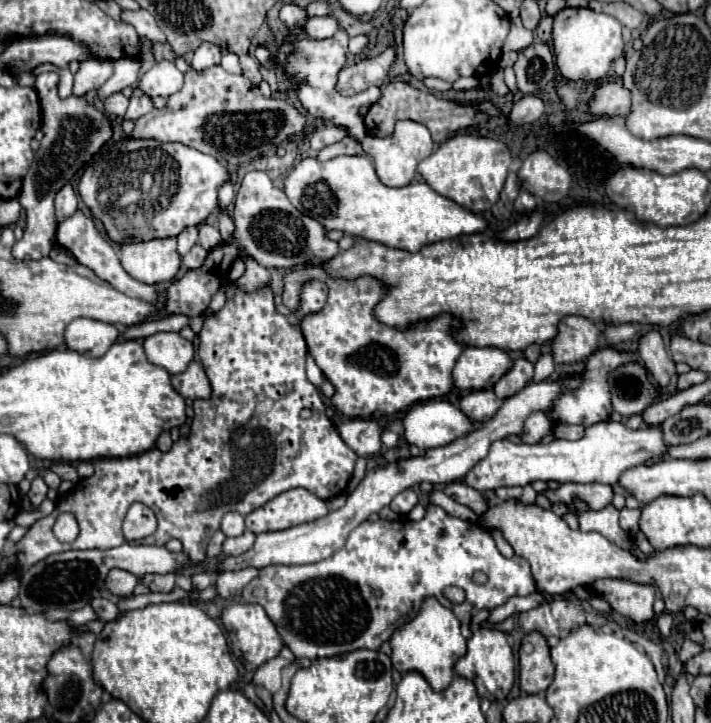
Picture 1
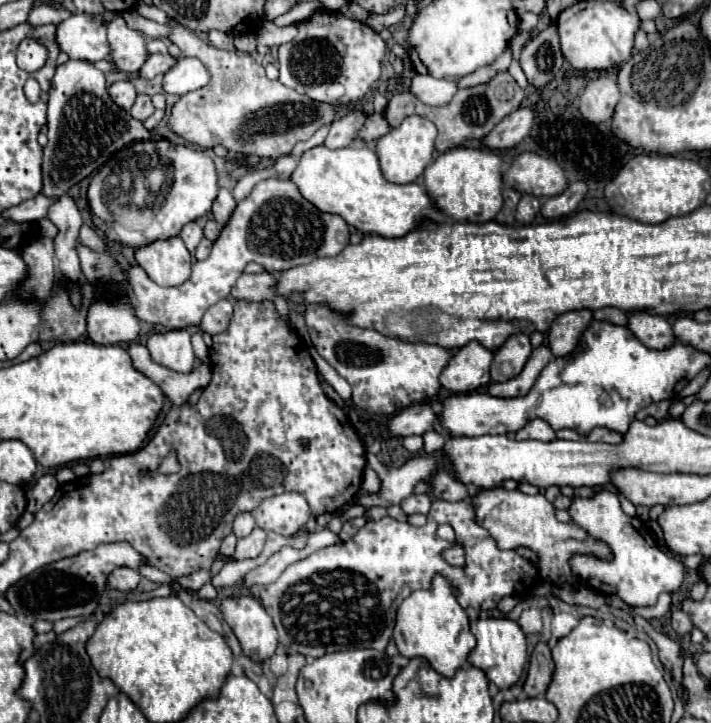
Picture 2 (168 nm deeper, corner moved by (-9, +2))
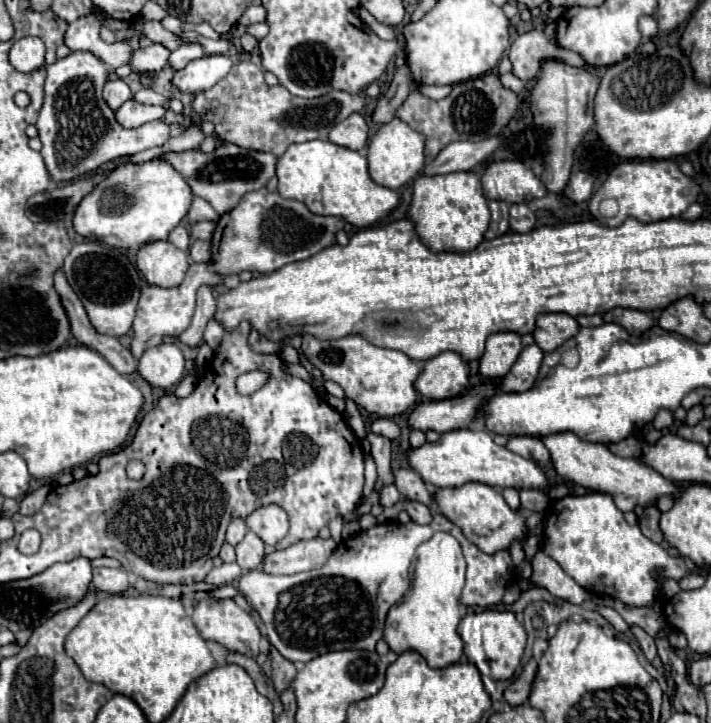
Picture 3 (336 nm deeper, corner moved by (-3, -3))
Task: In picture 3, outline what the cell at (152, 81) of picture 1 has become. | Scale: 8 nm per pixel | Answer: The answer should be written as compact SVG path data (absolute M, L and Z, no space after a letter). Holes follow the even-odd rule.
M225 54L203 56L189 62L183 70L177 70L171 84L183 94L197 94L213 88L231 68L231 58Z

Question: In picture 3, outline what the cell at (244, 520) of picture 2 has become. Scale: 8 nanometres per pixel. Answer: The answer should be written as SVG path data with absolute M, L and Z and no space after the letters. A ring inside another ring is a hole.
M243 518L231 520L231 524L229 524L229 528L227 528L227 542L233 544L233 546L239 544L241 538L245 536L245 532L247 532L247 526L245 526L245 520L243 520Z

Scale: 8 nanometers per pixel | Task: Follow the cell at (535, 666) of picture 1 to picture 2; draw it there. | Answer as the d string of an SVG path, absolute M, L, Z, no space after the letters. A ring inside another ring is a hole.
M537 643L529 659L529 671L527 671L527 681L523 683L523 693L527 693L529 698L543 695L551 683L553 669L555 663L551 659L549 647L545 643Z

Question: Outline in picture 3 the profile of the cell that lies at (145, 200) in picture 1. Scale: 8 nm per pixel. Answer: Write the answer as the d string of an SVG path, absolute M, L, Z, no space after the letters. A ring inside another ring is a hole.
M157 158L141 164L129 160L121 162L103 178L101 190L103 192L99 194L97 184L79 202L73 216L73 228L89 240L127 250L139 250L149 242L167 240L169 232L187 216L193 202L193 192L187 180L167 160Z

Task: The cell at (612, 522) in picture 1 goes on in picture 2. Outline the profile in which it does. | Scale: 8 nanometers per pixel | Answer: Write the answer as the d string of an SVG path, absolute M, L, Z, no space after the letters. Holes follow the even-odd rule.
M597 489L591 497L575 497L569 507L571 523L585 529L597 541L609 545L613 557L599 559L595 555L573 555L571 571L597 593L615 593L629 605L649 607L657 603L657 597L665 591L677 591L685 579L685 565L679 559L661 551L651 537L649 529L639 517L623 513L617 493Z

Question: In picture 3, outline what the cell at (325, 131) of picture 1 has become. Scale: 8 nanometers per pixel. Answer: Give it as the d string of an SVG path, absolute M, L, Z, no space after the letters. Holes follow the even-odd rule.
M351 114L329 132L329 142L345 146L349 150L363 150L367 144L369 128L361 114Z

